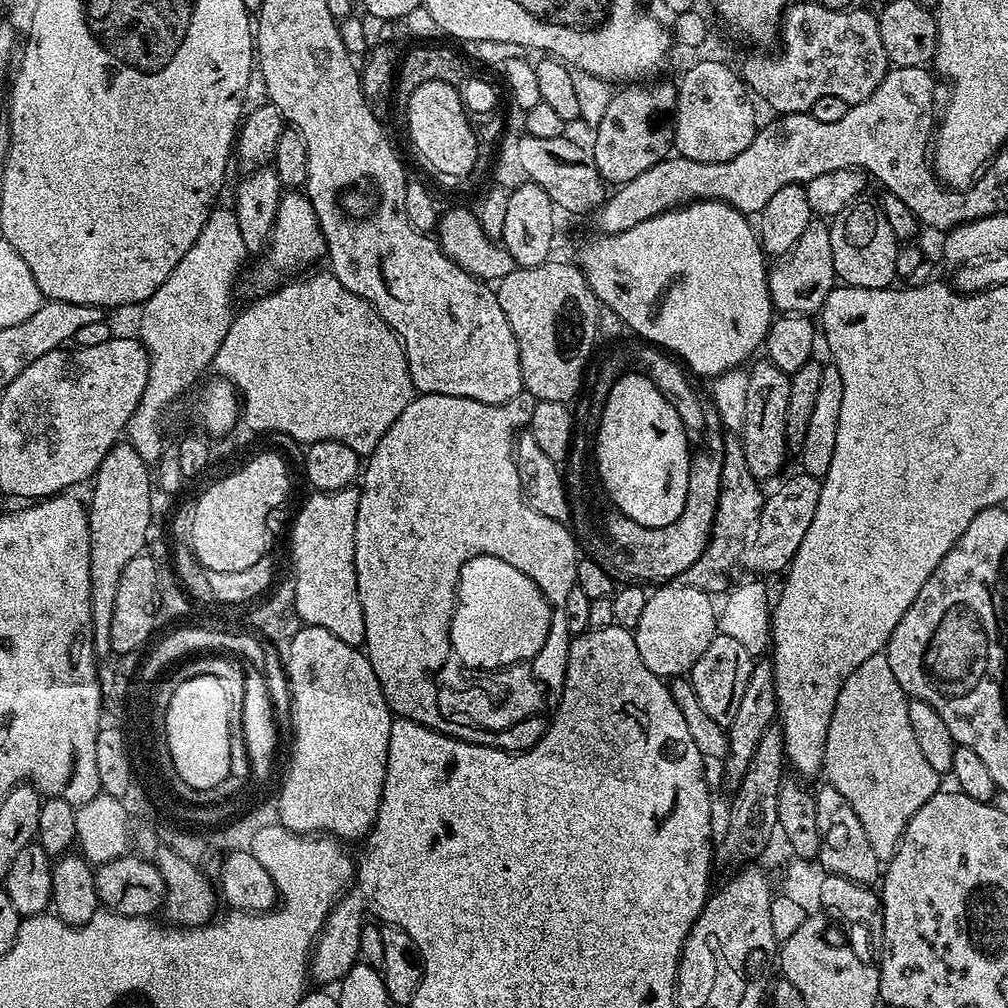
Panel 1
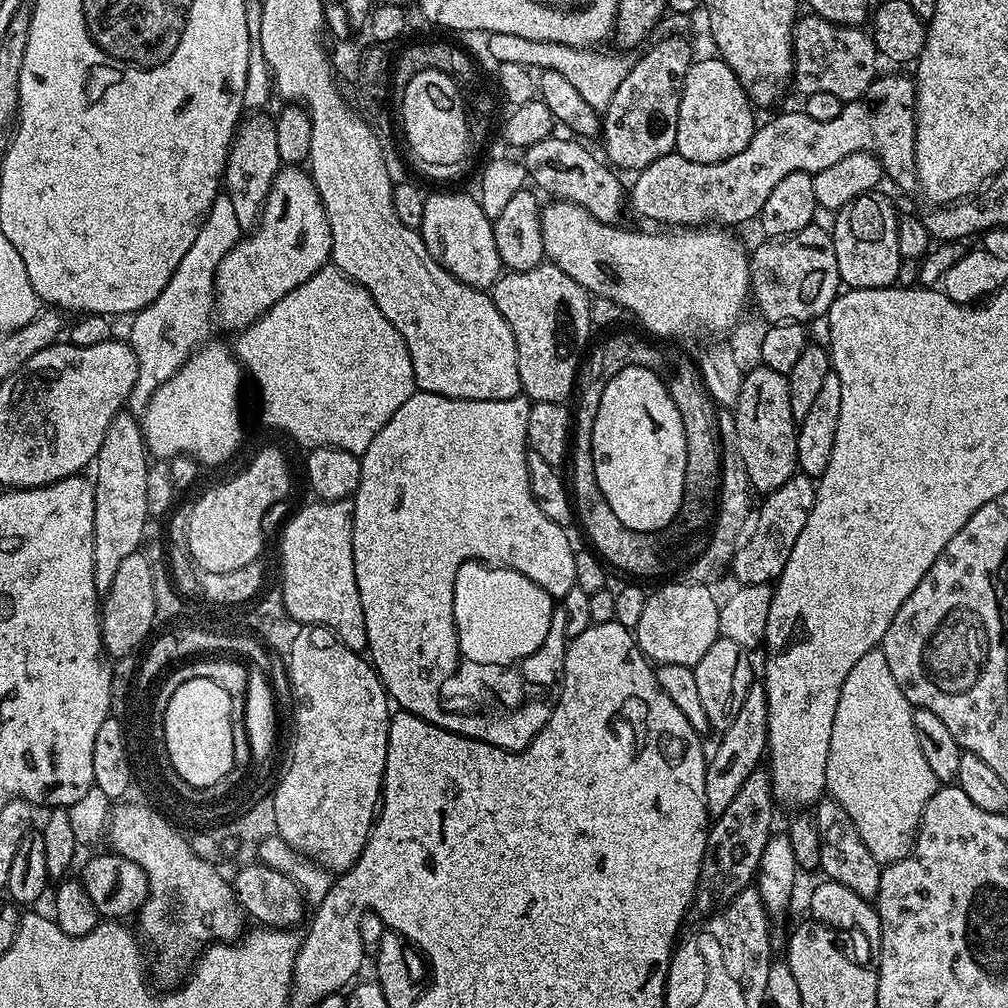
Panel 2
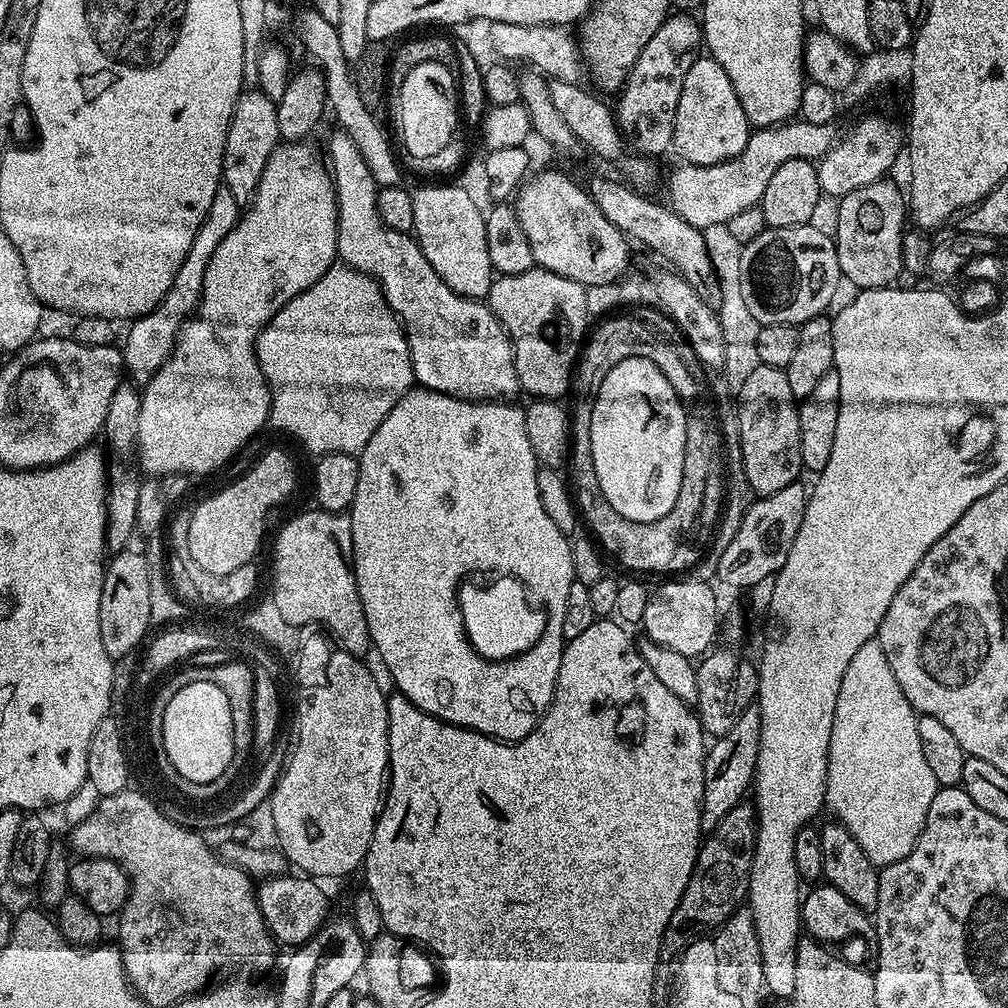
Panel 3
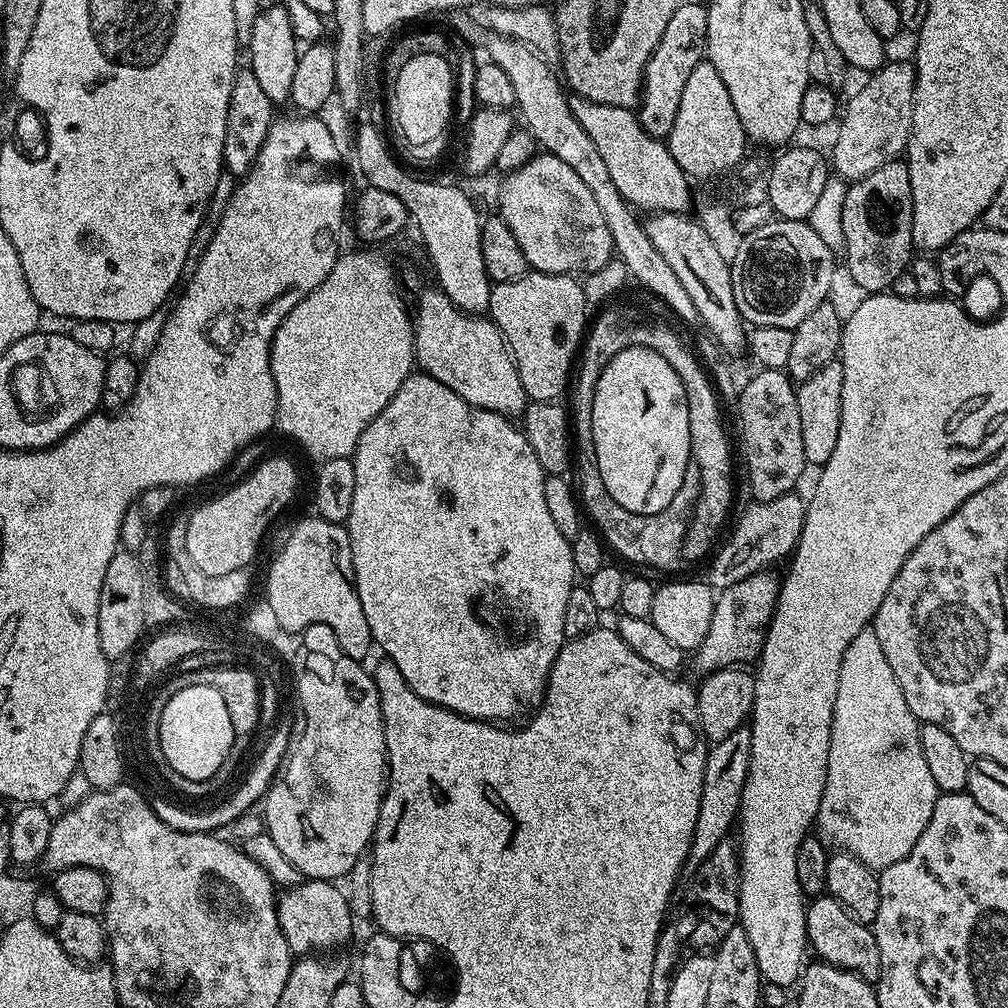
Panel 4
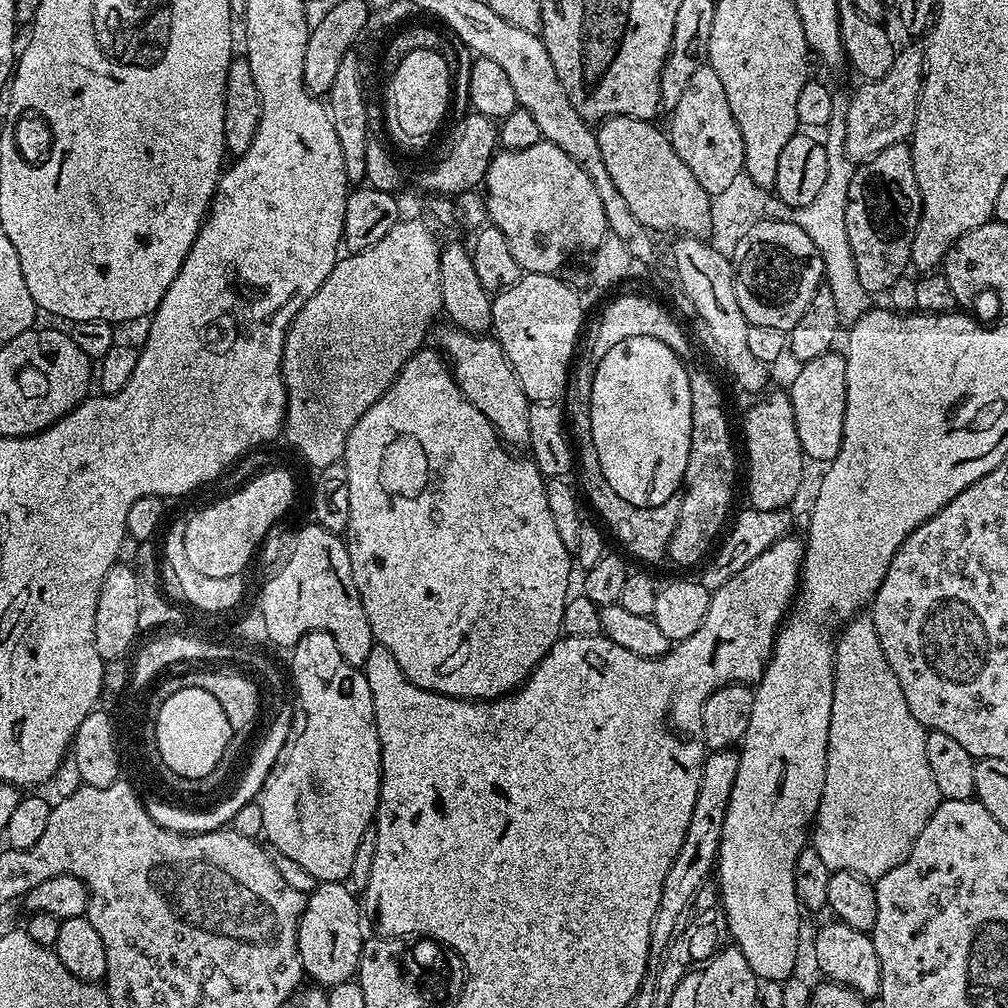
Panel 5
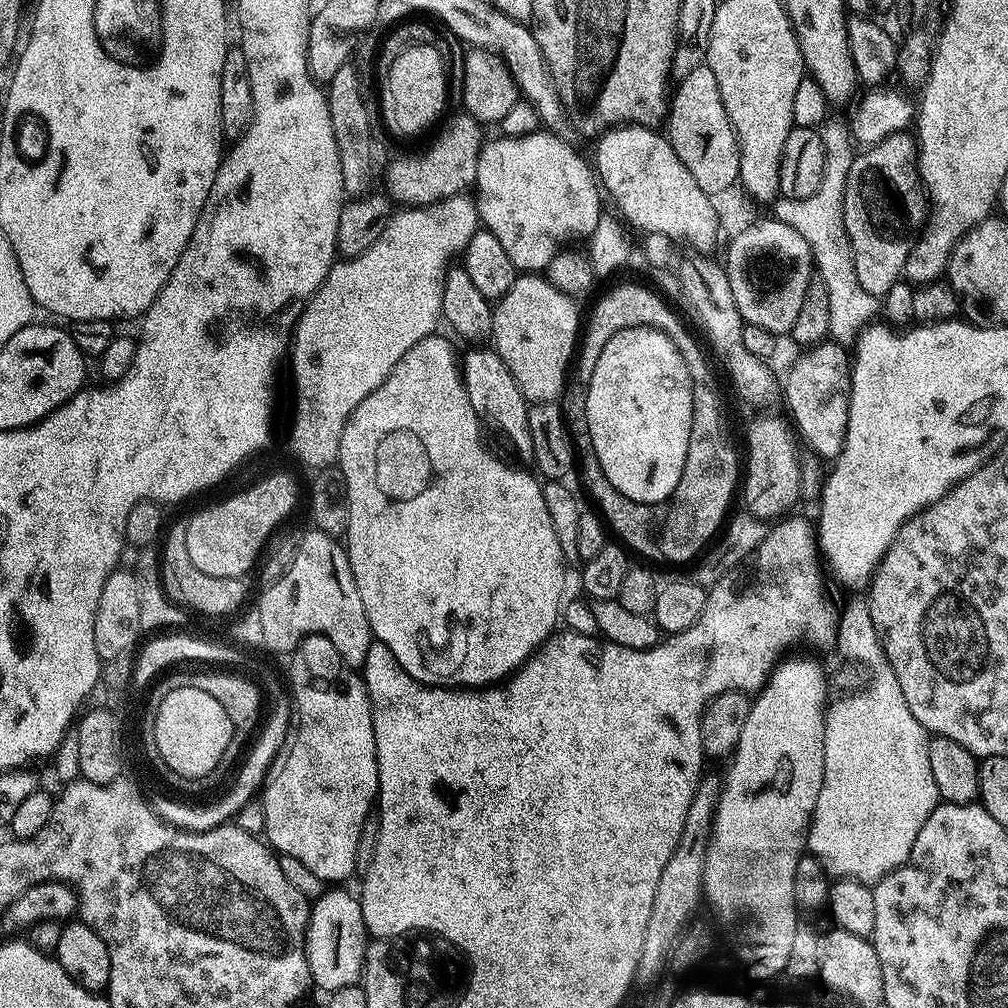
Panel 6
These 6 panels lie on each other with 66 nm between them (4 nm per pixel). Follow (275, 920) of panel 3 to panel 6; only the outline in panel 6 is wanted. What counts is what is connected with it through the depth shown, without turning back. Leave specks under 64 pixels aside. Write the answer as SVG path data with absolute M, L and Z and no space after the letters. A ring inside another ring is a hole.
M336 886L333 890L326 890L311 905L308 914L308 934L306 937L306 951L308 965L312 971L312 984L320 987L324 994L331 994L342 990L351 984L360 984L364 974L364 959L368 949L368 927L362 918L362 906L355 895L343 892L343 887Z

